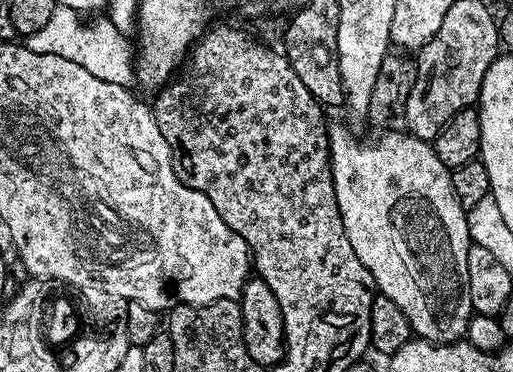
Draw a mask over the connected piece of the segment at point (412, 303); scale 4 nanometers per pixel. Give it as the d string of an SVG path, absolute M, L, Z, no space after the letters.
M333 125L328 131L332 148L332 183L336 203L350 236L354 256L366 264L374 276L377 291L385 294L410 320L413 335L426 342L459 342L468 333L468 321L474 313L468 283L468 216L458 204L452 187L452 170L438 160L435 149L420 138L404 132L384 132L377 142L367 146L344 126Z

